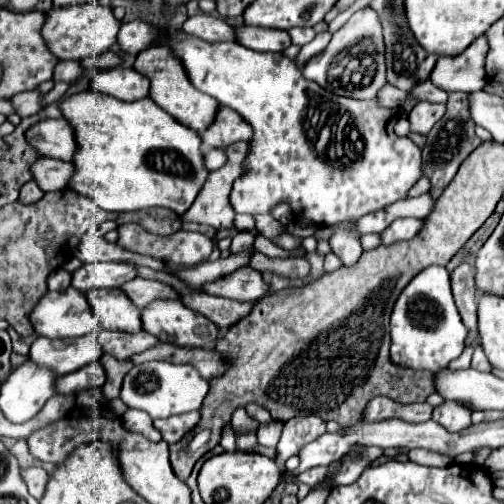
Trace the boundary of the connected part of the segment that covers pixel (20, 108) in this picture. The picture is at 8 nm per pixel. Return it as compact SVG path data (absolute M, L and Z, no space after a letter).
M25 91L25 93L19 93L17 97L11 97L9 101L15 109L15 115L19 115L19 117L29 117L43 109L39 91Z

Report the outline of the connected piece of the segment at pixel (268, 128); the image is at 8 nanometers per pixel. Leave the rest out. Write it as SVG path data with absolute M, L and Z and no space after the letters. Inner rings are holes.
M167 29L165 35L167 39L163 45L167 45L185 65L193 87L215 97L221 105L231 107L253 127L247 173L235 181L229 197L231 207L237 213L269 213L279 201L289 201L293 217L309 219L319 227L327 227L345 219L361 219L367 213L405 199L407 191L419 181L421 149L411 139L395 135L393 125L399 115L397 109L383 109L375 99L355 101L337 97L313 81L307 81L295 63L281 53L259 53L233 41L209 43L185 35L183 29Z

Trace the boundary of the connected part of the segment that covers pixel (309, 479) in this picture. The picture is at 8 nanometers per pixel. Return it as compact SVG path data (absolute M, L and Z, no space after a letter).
M318 466L306 470L303 473L296 475L296 477L300 482L309 485L310 487L314 487L321 482L327 474L328 468L326 466Z

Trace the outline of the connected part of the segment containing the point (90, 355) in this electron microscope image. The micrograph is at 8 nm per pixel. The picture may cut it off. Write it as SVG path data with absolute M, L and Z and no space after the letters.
M97 331L77 339L37 337L31 345L31 359L43 367L51 367L59 375L73 373L103 355Z

